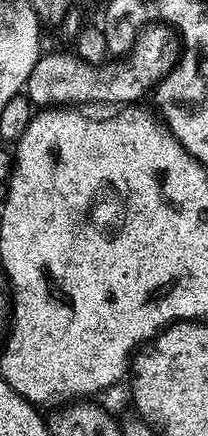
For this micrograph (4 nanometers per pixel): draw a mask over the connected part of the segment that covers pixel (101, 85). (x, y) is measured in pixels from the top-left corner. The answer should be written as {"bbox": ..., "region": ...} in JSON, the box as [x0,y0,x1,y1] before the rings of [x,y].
{"bbox":[26,23,182,108],"region":[[[151,23],[137,33],[128,53],[117,57],[115,60],[105,60],[99,64],[87,62],[78,57],[74,52],[68,54],[41,53],[40,59],[34,64],[34,72],[30,72],[26,95],[33,107],[36,108],[76,108],[79,102],[120,102],[116,104],[136,104],[141,101],[144,93],[155,91],[165,76],[176,67],[180,61],[182,43],[177,31],[173,27],[162,23]]]}

